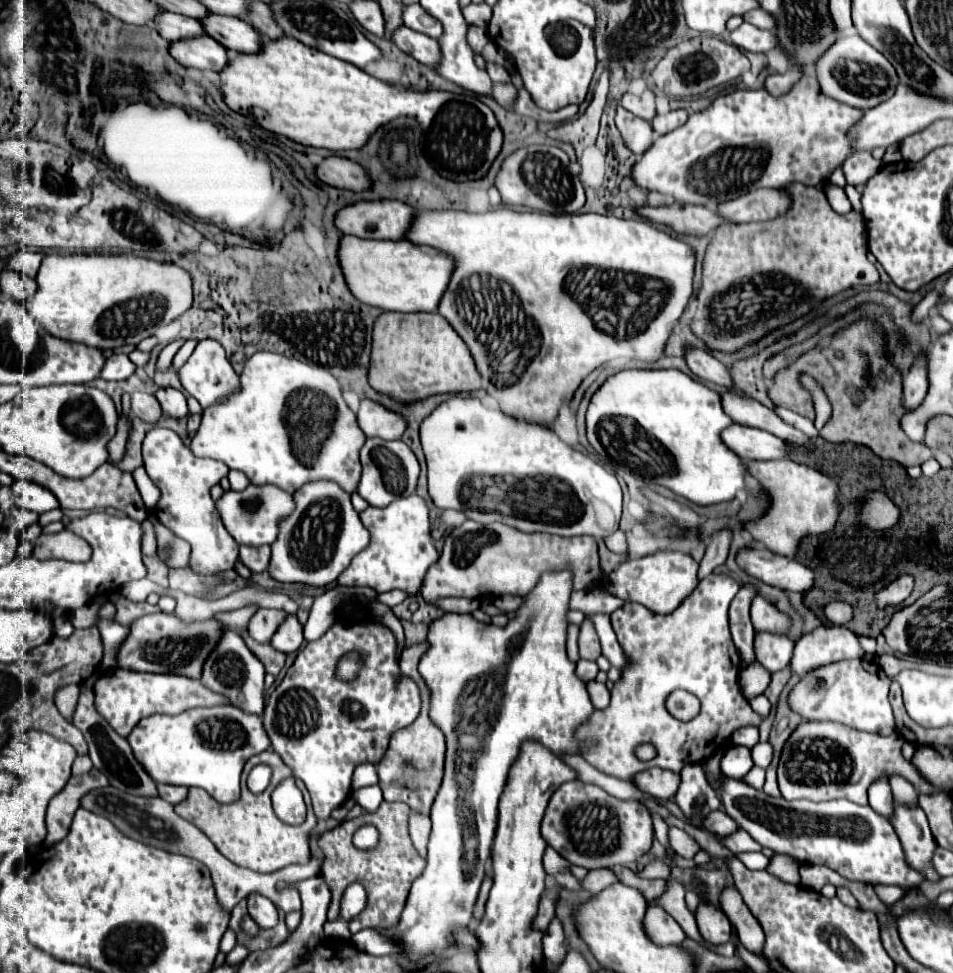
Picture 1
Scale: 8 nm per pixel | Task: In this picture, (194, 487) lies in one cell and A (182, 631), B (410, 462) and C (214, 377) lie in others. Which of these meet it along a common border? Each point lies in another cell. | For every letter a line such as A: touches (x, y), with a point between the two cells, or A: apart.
A: apart
B: apart
C: apart

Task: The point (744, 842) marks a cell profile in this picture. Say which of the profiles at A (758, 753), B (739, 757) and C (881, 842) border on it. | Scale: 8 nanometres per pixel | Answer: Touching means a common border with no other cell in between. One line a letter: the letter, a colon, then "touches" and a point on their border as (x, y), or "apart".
A: apart
B: apart
C: touches (751, 837)

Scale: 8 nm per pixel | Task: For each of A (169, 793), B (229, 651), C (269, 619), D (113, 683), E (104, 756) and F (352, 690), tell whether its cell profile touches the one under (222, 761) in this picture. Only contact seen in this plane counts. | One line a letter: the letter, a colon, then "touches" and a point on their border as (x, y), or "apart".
A: touches (173, 784)
B: touches (244, 710)
C: apart
D: touches (177, 713)
E: touches (139, 762)
F: touches (265, 731)

